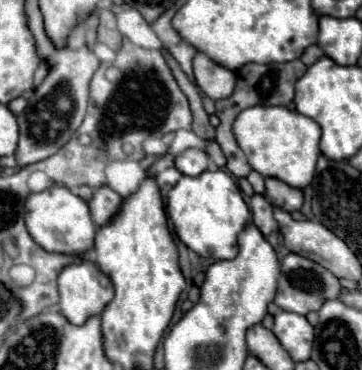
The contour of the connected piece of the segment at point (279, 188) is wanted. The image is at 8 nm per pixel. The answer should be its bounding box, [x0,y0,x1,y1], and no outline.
[265,178,303,212]

